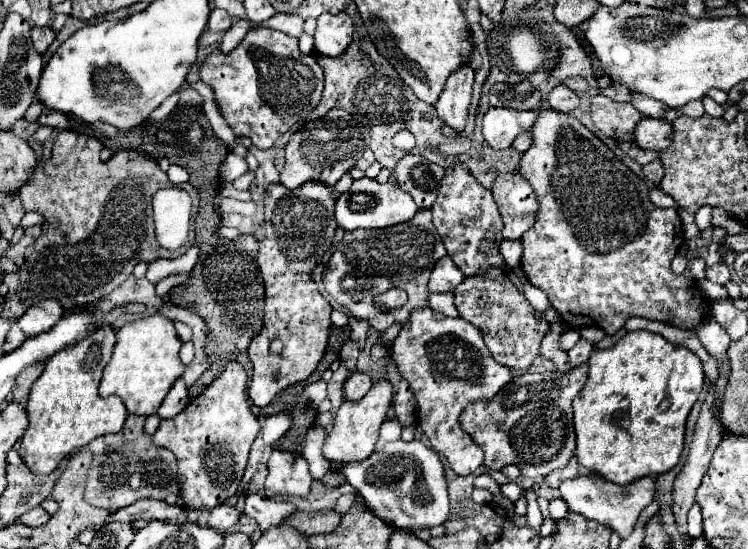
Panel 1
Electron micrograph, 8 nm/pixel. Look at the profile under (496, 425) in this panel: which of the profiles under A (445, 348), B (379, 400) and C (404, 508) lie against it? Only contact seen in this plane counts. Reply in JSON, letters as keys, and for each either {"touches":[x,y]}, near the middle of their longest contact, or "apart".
{"A":{"touches":[475,402]},"B":"apart","C":"apart"}

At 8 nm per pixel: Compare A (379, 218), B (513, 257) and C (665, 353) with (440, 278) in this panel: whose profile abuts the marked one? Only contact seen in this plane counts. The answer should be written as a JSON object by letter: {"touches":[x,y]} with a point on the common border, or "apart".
{"A":"apart","B":"apart","C":"apart"}

